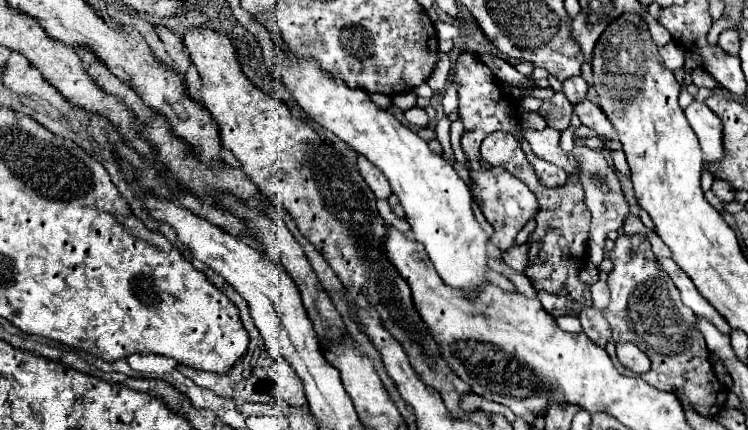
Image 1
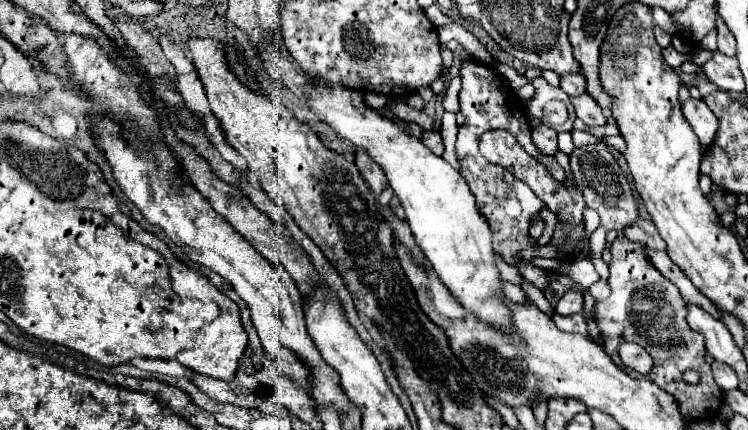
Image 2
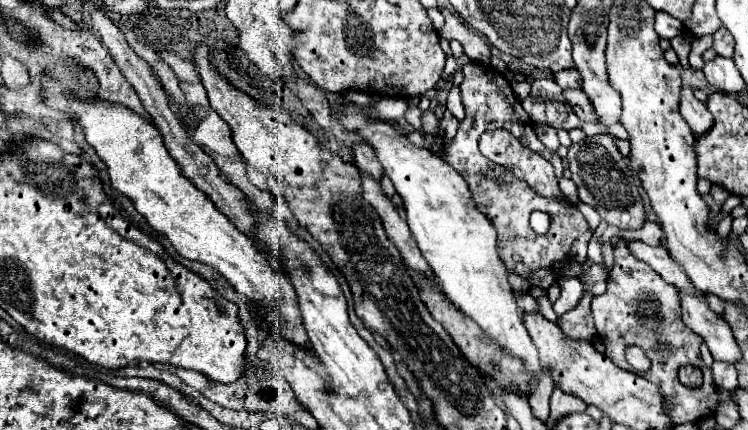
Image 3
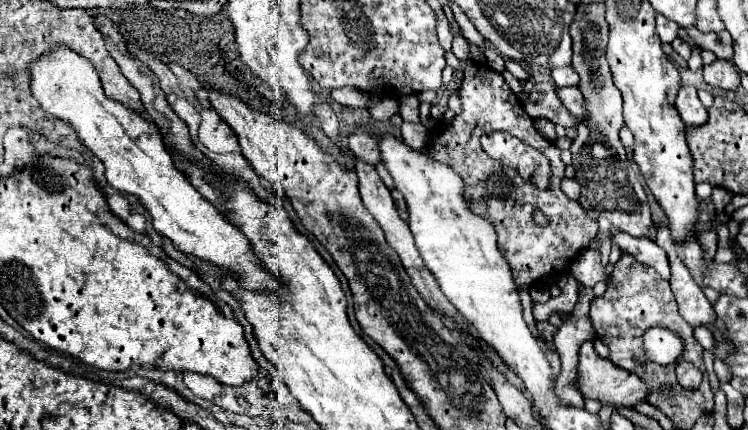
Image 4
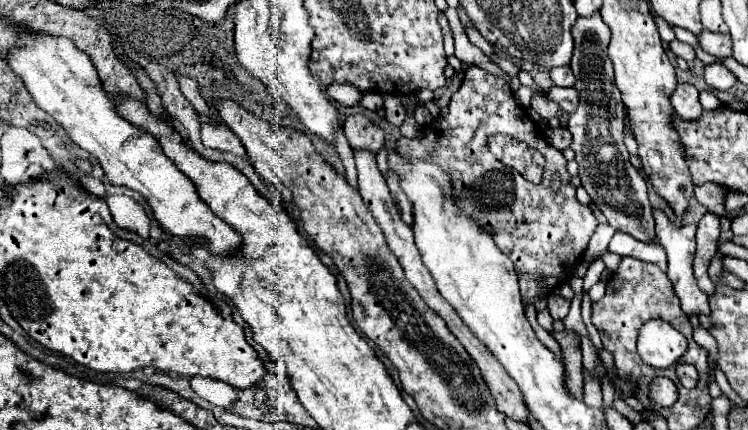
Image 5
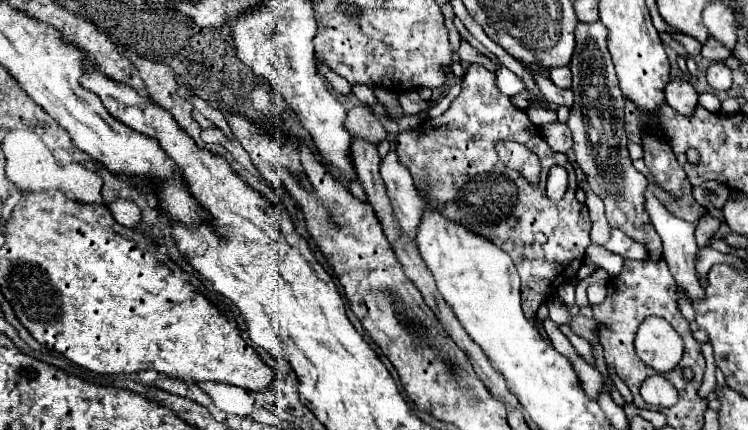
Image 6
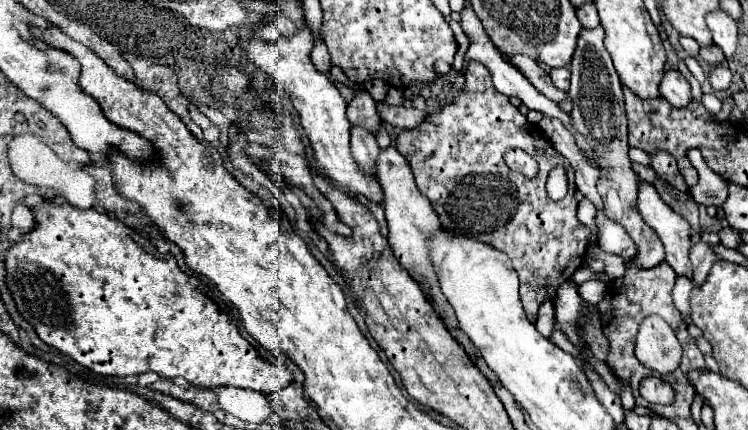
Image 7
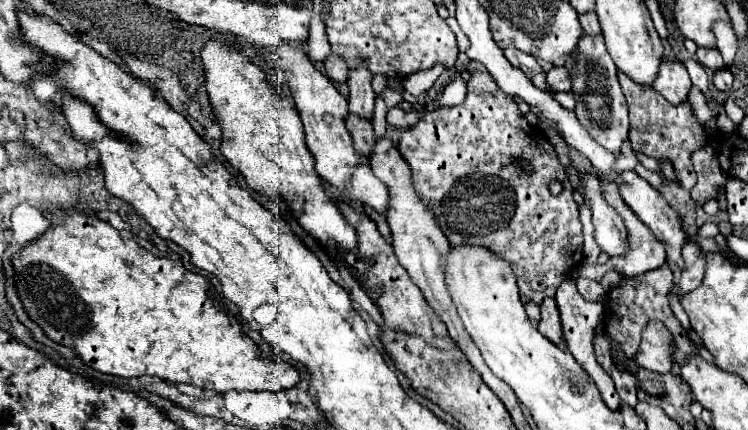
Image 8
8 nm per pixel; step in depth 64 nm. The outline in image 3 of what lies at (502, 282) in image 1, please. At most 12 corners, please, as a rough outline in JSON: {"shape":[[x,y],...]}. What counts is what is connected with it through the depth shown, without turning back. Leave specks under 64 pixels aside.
{"shape":[[514,291],[522,312],[538,312],[539,305],[529,293]]}

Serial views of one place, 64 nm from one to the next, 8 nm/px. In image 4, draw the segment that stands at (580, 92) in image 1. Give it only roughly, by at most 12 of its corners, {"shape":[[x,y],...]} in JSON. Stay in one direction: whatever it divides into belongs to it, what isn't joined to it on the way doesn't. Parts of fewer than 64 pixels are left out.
{"shape":[[571,66],[554,68],[556,86],[578,86]]}

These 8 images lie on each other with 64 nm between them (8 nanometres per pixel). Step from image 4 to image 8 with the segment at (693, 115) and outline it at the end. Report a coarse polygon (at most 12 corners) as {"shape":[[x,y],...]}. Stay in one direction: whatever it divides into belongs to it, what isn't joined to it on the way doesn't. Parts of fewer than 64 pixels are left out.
{"shape":[[662,60],[652,88],[670,104],[686,100],[692,82],[680,60]]}

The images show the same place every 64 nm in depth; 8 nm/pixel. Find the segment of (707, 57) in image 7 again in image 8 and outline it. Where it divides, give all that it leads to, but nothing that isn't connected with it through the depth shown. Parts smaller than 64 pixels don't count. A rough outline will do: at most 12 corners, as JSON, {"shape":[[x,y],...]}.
{"shape":[[698,48],[696,60],[702,66],[718,70],[726,66],[714,48]]}

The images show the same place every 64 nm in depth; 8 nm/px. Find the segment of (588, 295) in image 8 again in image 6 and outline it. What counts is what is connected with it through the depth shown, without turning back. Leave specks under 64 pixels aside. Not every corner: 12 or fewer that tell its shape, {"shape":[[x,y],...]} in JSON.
{"shape":[[600,284],[588,286],[590,304],[600,304],[606,288]]}

